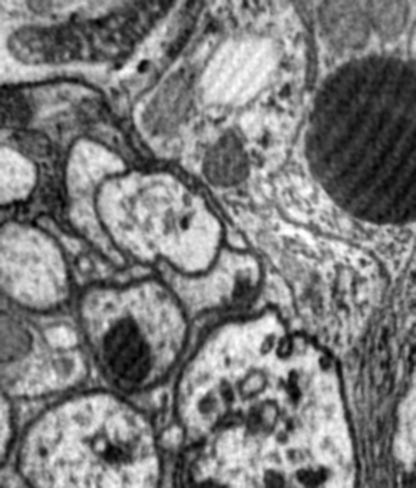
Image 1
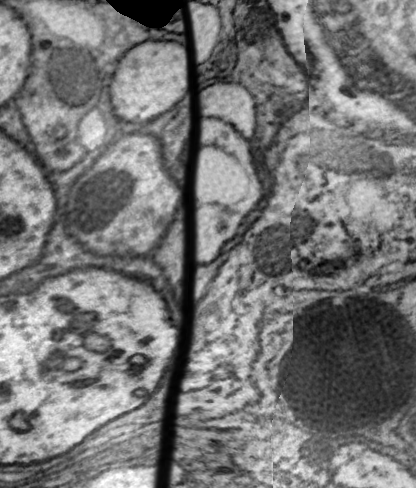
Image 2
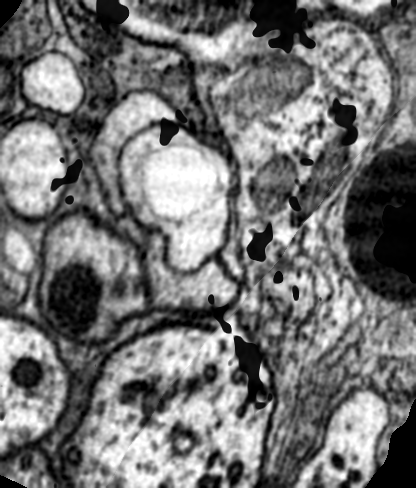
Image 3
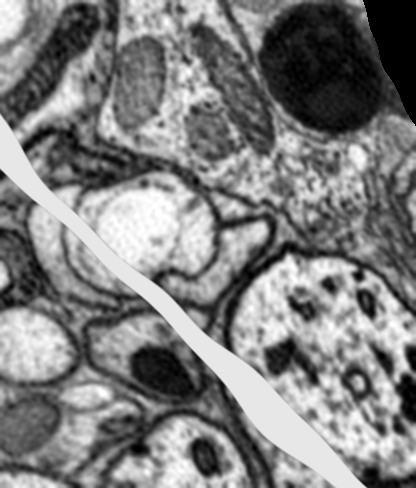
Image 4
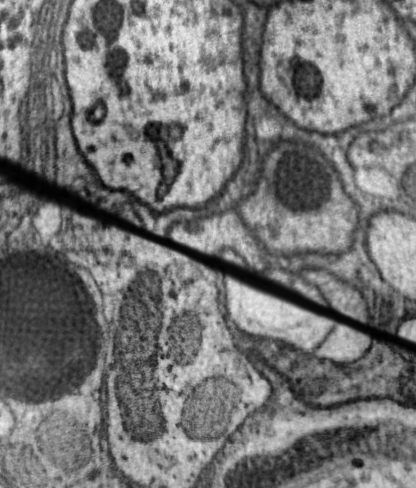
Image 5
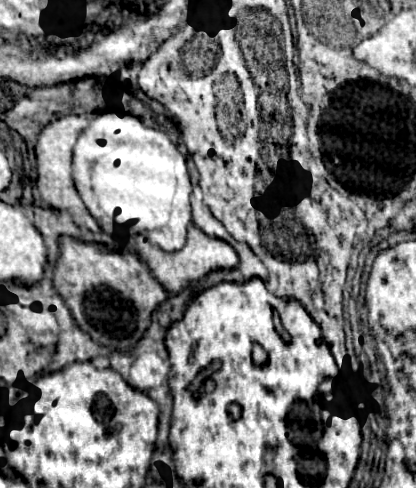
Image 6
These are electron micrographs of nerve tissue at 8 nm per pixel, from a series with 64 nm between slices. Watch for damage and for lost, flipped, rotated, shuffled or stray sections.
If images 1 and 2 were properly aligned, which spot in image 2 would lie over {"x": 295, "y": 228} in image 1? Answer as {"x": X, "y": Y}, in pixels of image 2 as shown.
{"x": 232, "y": 336}

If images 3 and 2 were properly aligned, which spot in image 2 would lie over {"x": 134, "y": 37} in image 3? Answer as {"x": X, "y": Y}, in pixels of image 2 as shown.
{"x": 283, "y": 40}

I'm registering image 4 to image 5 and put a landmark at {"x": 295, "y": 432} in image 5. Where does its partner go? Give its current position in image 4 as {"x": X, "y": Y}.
{"x": 60, "y": 92}

